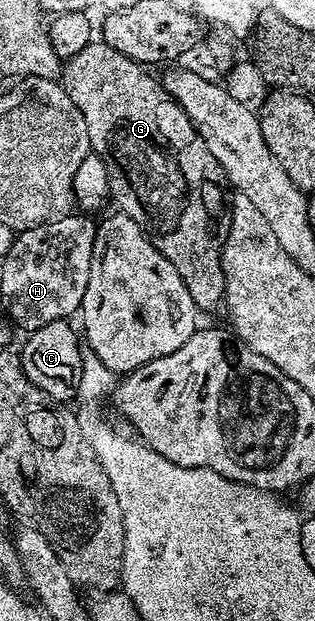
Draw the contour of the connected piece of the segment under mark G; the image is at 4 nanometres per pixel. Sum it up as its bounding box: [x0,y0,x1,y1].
[59,41,229,312]

